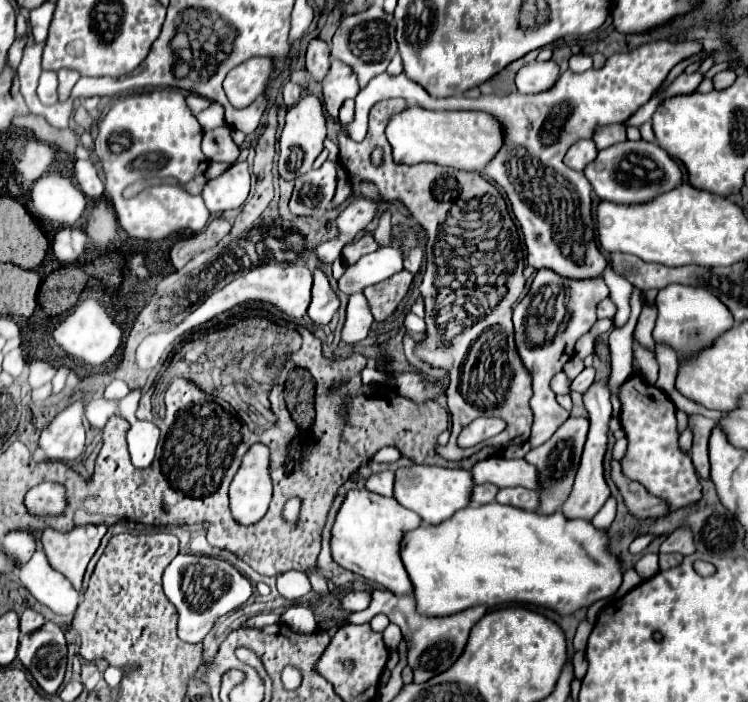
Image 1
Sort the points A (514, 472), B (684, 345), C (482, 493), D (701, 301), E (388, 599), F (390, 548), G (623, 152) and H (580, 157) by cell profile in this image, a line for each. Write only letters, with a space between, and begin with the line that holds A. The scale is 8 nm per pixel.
A
B D
C
E
F
G
H

